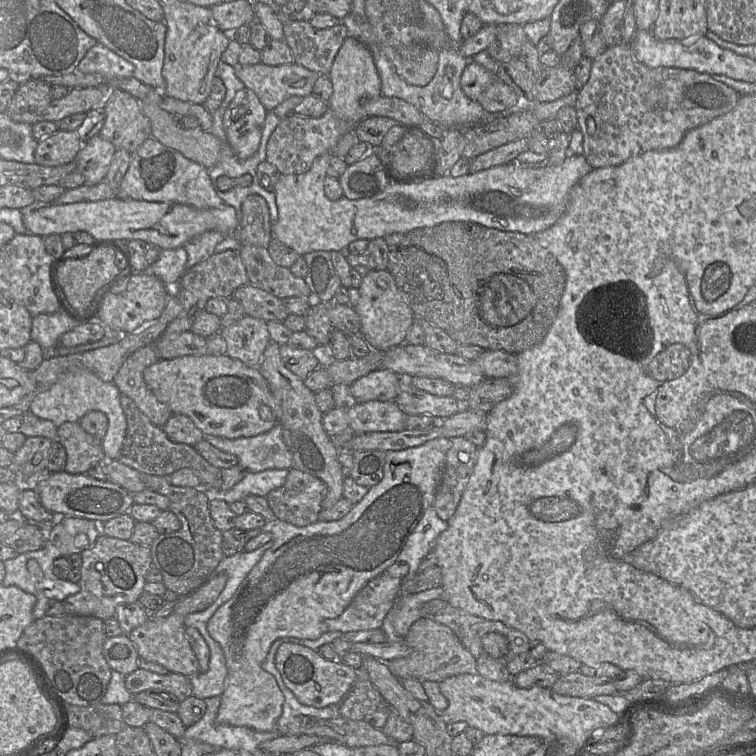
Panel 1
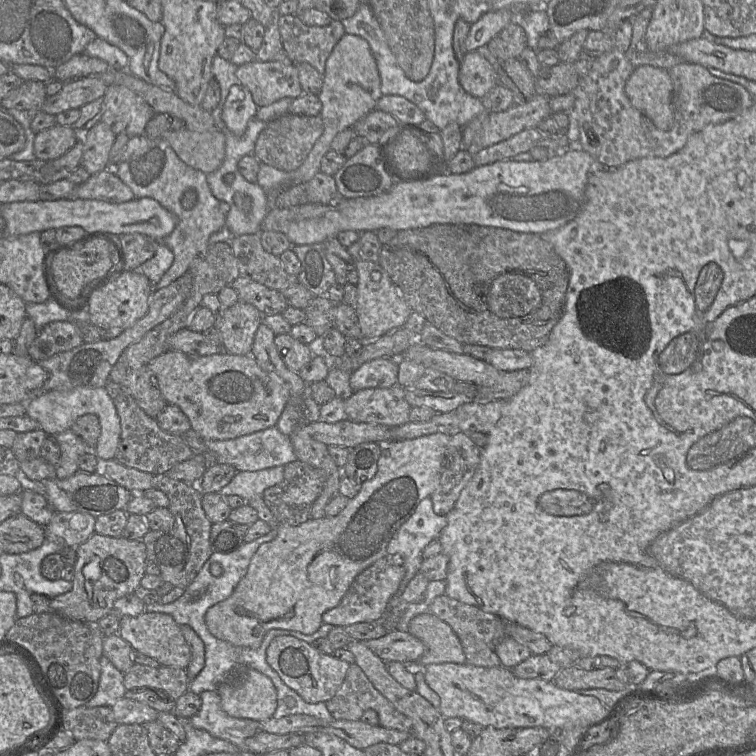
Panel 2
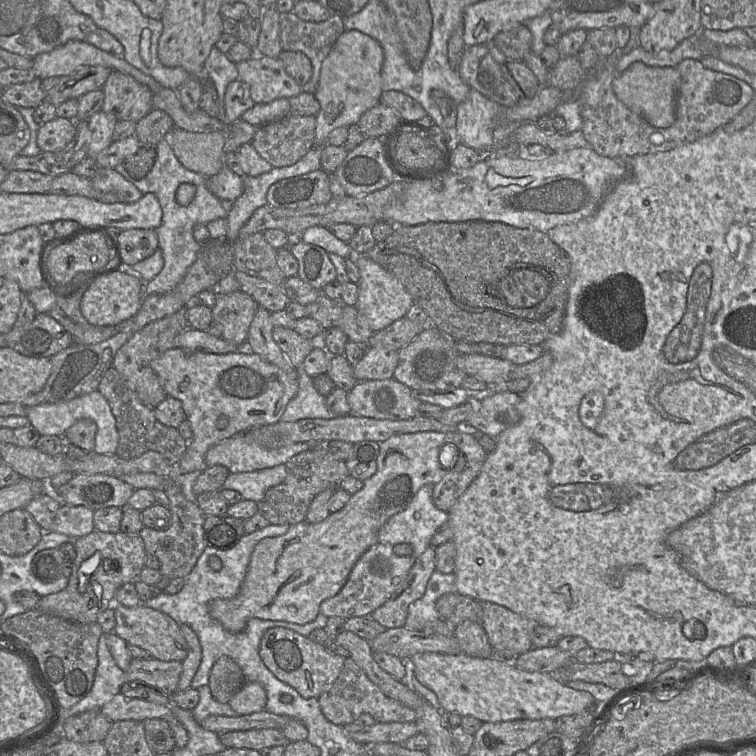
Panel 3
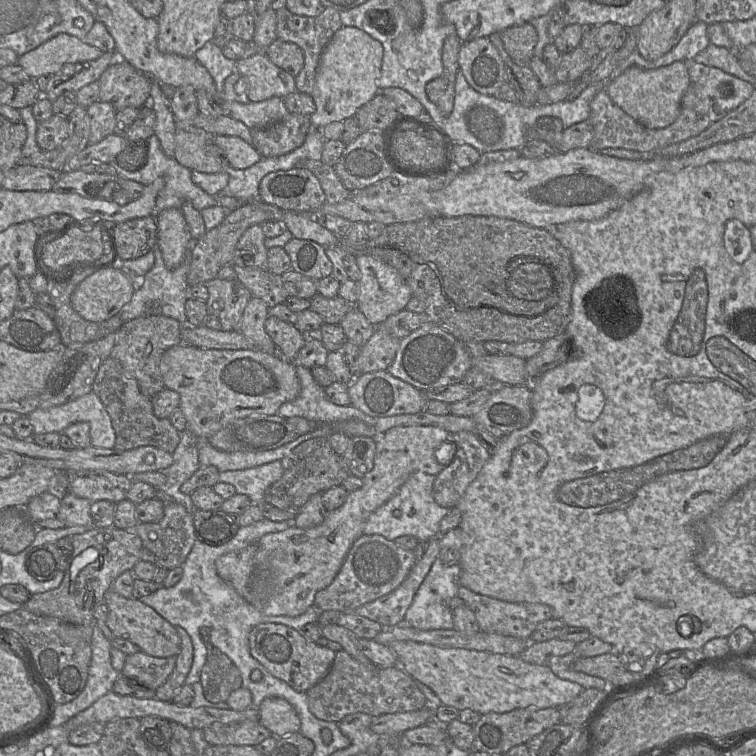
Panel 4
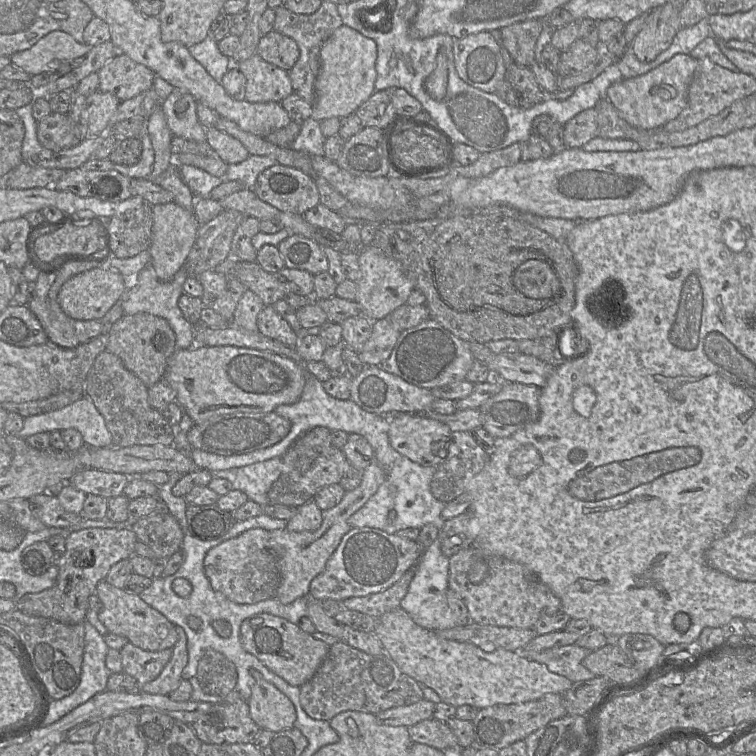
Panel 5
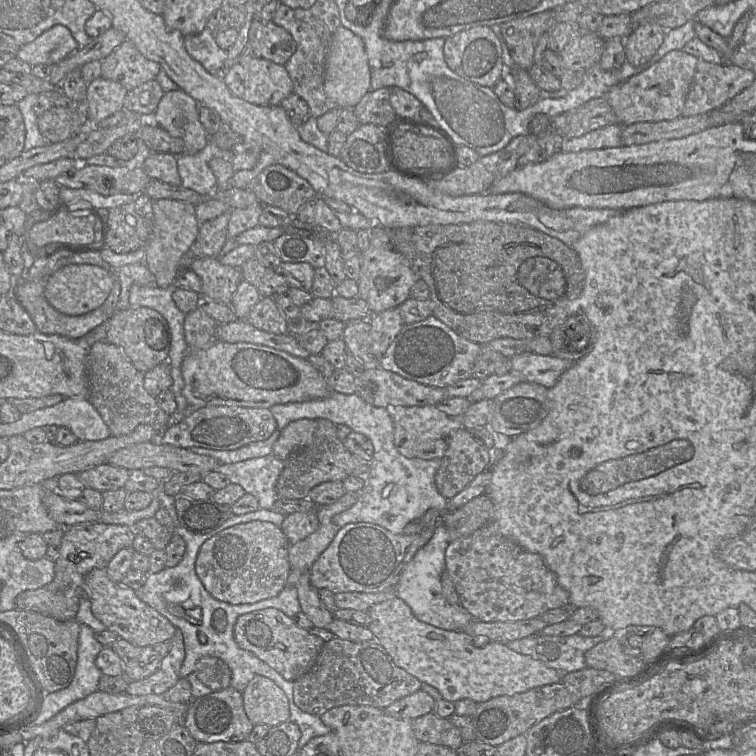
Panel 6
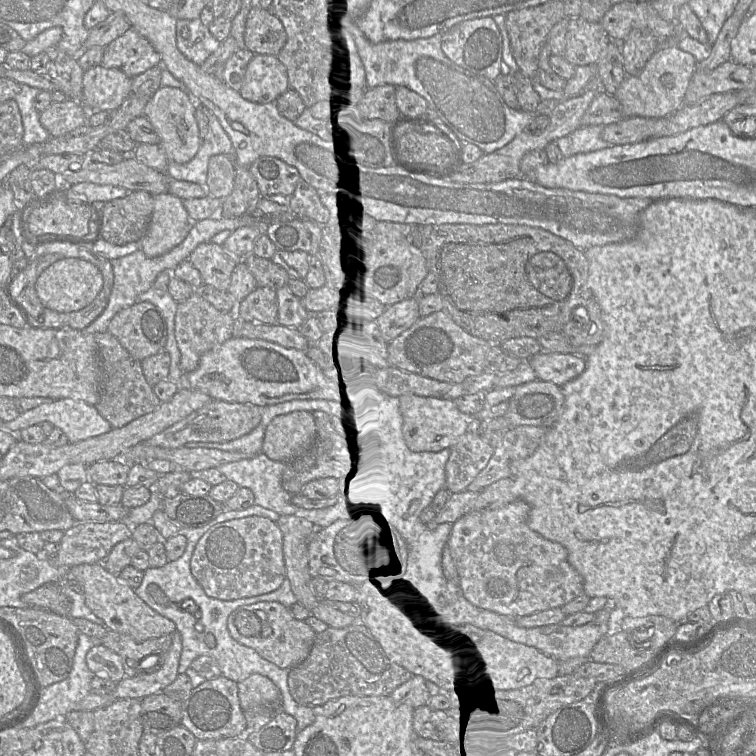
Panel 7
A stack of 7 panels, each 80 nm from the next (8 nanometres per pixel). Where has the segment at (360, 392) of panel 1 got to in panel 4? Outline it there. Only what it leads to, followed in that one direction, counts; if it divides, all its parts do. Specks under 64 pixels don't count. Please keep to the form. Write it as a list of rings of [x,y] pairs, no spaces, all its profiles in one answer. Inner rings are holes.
[[[377,326],[367,343],[361,347],[359,373],[387,371],[396,357],[400,341]]]

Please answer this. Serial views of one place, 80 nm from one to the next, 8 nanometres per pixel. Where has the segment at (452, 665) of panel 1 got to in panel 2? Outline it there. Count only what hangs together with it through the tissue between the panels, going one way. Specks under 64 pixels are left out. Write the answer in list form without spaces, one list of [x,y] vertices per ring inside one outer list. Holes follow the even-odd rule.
[[[430,613],[416,616],[411,620],[408,632],[425,646],[423,655],[415,663],[420,670],[430,664],[467,663],[460,639],[438,617]]]

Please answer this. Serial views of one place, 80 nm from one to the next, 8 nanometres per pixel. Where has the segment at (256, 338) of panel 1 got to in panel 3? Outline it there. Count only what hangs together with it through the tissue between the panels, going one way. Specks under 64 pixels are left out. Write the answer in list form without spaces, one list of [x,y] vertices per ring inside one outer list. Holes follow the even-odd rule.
[[[241,290],[215,293],[215,297],[211,312],[213,319],[221,325],[222,338],[236,347],[245,348],[248,330],[259,305]]]

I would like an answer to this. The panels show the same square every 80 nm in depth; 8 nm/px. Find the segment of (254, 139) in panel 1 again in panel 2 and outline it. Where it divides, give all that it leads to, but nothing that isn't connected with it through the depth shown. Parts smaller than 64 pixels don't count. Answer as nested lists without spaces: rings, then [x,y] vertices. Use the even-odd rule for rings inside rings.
[[[242,84],[231,86],[224,105],[222,119],[236,136],[242,136],[248,121],[255,118],[257,105],[249,89]]]

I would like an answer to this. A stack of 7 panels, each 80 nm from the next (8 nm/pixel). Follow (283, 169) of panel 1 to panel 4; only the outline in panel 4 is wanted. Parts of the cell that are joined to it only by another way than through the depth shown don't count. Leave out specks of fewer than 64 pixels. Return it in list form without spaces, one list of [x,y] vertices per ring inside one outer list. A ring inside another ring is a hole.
[[[288,114],[283,120],[251,130],[253,146],[262,157],[278,157],[300,147],[311,129],[309,116]]]

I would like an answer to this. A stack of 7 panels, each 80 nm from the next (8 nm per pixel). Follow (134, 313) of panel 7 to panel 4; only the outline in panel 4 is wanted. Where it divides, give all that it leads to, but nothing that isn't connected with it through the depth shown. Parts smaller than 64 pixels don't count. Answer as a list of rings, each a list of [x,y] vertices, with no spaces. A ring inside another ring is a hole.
[[[147,315],[129,320],[115,332],[110,358],[118,361],[126,374],[136,380],[141,393],[151,399],[165,388],[159,363],[167,349],[182,343],[181,331],[182,325],[176,319],[163,315]]]

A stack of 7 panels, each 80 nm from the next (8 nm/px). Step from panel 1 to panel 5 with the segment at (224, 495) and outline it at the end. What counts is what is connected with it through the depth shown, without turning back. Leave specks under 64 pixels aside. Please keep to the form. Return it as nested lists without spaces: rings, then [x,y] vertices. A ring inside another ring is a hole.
[[[281,457],[247,466],[214,472],[214,476],[228,480],[233,489],[244,492],[248,499],[261,507],[269,502],[268,491],[282,472]]]

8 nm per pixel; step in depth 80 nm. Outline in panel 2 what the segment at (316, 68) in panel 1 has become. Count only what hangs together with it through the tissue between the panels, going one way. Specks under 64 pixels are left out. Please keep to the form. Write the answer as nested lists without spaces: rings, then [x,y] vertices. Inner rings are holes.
[[[296,14],[281,15],[279,31],[287,61],[308,63],[321,75],[333,48],[346,33],[341,21],[333,20],[327,26],[308,26]]]

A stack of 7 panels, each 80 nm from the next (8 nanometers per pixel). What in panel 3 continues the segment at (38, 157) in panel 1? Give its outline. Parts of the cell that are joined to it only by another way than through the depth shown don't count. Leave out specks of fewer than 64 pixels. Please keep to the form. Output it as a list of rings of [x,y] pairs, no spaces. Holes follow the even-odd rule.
[[[56,117],[39,126],[37,145],[42,152],[54,152],[64,148],[75,136],[76,122]]]

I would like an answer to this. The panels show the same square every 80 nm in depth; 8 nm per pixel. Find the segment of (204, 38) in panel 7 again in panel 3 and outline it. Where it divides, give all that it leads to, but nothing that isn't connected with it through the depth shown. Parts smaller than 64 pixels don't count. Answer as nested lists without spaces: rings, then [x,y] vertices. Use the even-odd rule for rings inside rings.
[[[214,46],[204,64],[208,79],[213,82],[218,94],[218,108],[219,103],[225,103],[225,91],[227,85],[238,79],[238,71],[235,63],[231,62],[226,54],[222,53],[216,46]]]

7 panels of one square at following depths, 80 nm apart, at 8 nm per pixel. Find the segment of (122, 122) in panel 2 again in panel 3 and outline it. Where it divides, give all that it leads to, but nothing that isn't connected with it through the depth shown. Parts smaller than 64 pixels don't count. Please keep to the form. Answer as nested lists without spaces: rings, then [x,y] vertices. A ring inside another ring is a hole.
[[[113,70],[102,87],[102,111],[137,123],[153,110],[152,92],[132,76]]]

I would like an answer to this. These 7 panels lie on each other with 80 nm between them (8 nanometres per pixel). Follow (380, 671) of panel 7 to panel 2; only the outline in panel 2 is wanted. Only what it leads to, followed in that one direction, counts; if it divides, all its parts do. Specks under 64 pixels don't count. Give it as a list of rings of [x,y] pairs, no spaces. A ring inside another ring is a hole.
[[[356,664],[349,666],[346,677],[334,695],[326,702],[326,707],[335,720],[359,721],[367,710],[374,710],[379,716],[379,725],[413,735],[413,723],[410,718],[399,712],[371,683],[363,670]]]

